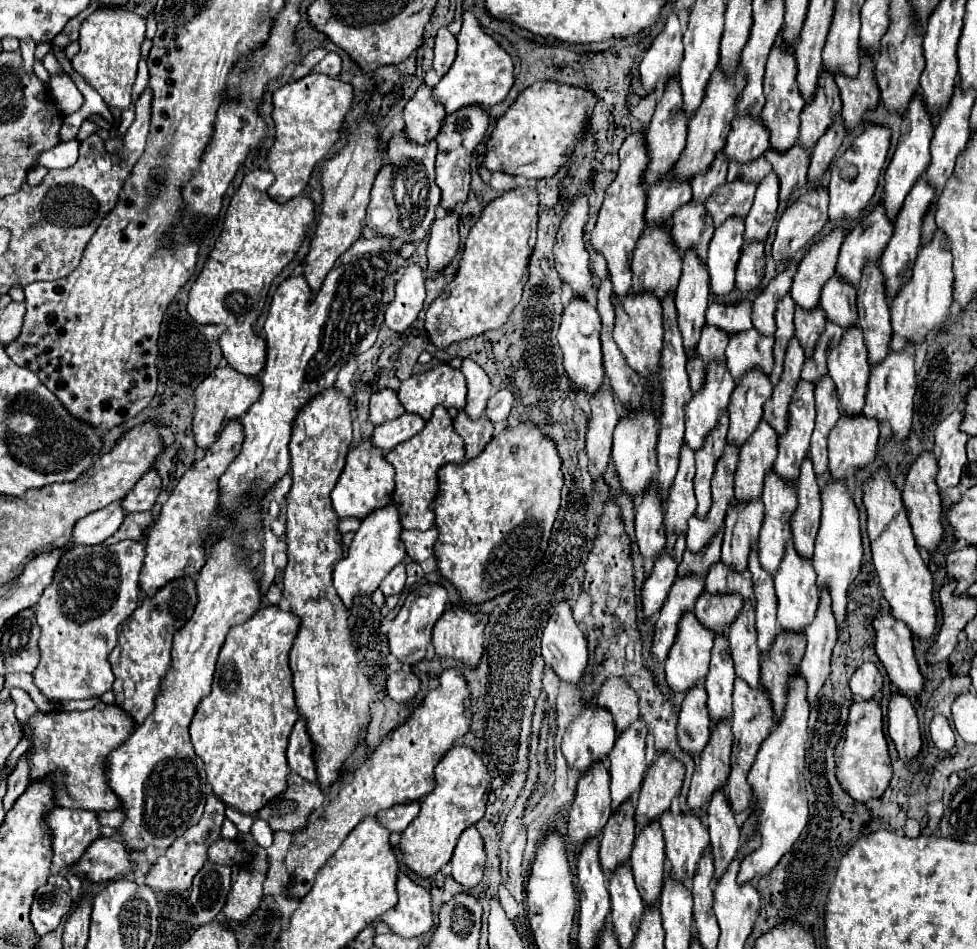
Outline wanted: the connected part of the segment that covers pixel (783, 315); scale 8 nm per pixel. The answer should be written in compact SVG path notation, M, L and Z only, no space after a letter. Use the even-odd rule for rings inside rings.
M784 296L780 300L780 306L776 308L776 344L774 344L774 370L772 370L772 386L778 386L780 382L780 374L784 368L784 352L790 344L790 340L794 338L794 312L796 306L788 296Z

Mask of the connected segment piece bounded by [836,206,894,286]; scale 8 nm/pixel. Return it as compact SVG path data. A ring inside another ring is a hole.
M878 206L872 214L868 214L846 238L840 248L836 274L852 284L858 286L868 264L878 262L886 244L892 238L892 224L886 218L884 206Z

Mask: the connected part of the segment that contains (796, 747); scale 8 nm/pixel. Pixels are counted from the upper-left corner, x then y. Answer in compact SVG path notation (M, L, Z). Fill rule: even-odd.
M800 676L790 680L788 704L782 720L770 732L770 738L764 740L760 752L756 754L756 762L748 774L748 784L752 786L752 814L742 826L746 836L744 842L760 836L760 848L746 854L740 862L738 884L744 886L756 878L768 876L776 862L794 846L800 838L802 830L808 824L808 794L806 794L806 778L804 778L804 752L808 742L806 732L808 722L808 702L806 702L806 686Z

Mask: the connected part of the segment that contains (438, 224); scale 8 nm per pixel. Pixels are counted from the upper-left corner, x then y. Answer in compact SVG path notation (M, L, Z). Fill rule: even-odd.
M446 212L444 216L436 218L436 222L432 224L430 242L428 242L426 276L434 276L438 270L448 266L458 254L458 246L460 246L458 224L460 224L458 212Z

